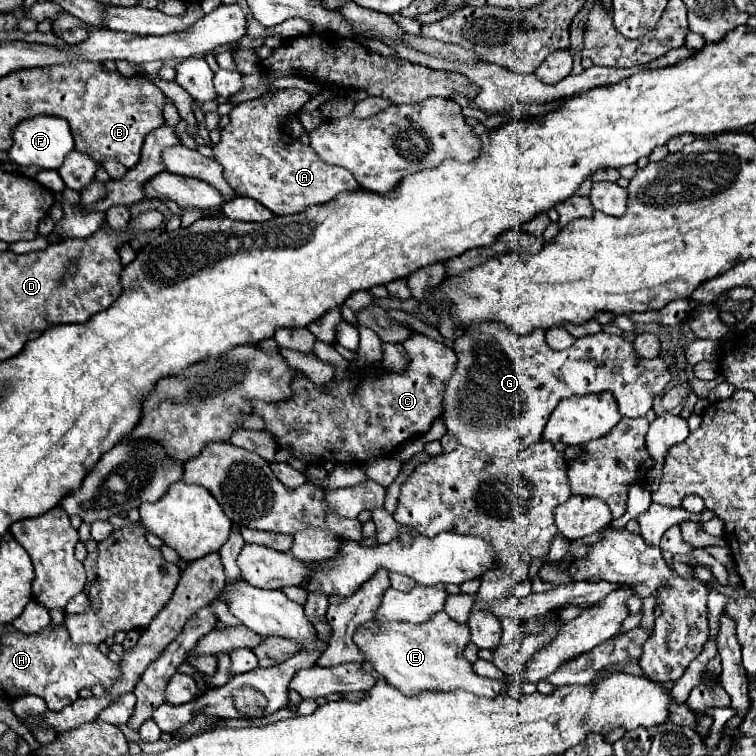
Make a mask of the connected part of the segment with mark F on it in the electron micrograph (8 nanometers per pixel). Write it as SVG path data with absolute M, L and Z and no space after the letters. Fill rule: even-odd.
M35 116L17 124L17 130L13 130L13 140L15 144L7 152L9 162L15 162L19 166L37 166L41 170L59 170L65 156L75 150L69 124L55 116Z

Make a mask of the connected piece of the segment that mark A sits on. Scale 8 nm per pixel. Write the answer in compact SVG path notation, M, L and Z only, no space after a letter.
M291 88L291 90L277 90L273 96L261 96L251 102L241 102L231 110L231 122L221 130L221 142L213 146L215 160L223 166L223 176L229 182L229 186L239 196L249 196L257 202L261 202L265 208L269 208L275 216L287 216L303 212L307 206L313 204L325 204L339 196L341 192L353 192L359 188L355 176L347 172L341 166L325 164L317 152L311 146L303 146L299 140L293 140L283 134L281 130L281 116L283 114L295 114L299 112L307 102L311 94Z

